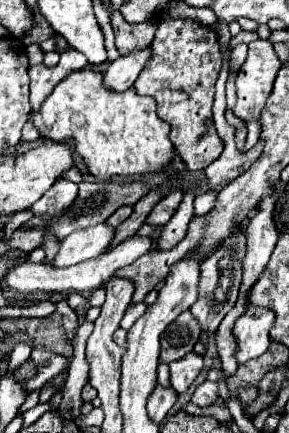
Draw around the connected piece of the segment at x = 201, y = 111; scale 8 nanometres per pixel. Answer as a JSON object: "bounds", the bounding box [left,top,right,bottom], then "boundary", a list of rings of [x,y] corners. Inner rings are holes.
{"bounds":[134,18,222,172],"boundary":[[[160,18],[152,50],[150,64],[140,72],[134,88],[138,94],[156,100],[158,116],[170,124],[170,140],[178,148],[186,168],[200,172],[222,154],[222,140],[214,124],[206,124],[206,120],[212,118],[214,82],[222,66],[216,34],[210,26],[202,26],[194,20]]]}

